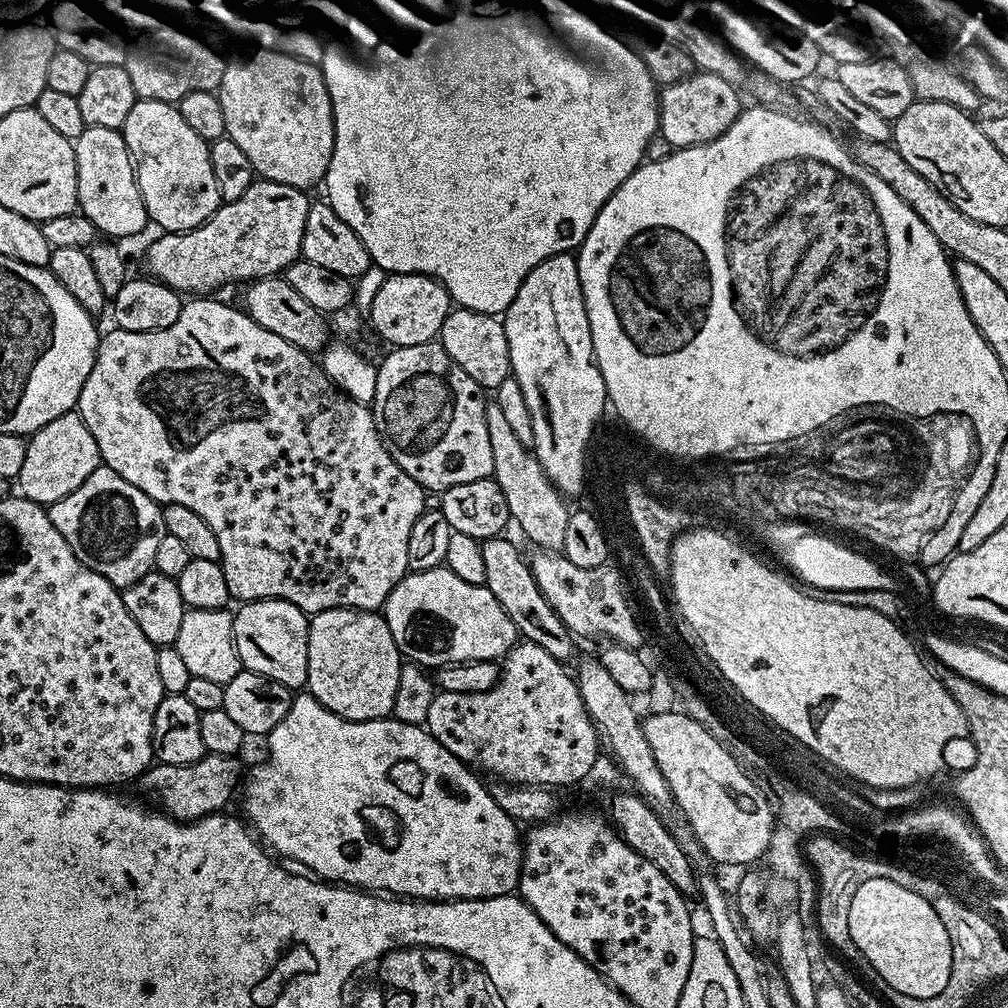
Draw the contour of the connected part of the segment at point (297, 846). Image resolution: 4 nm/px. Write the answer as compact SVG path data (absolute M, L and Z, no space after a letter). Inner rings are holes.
M296 694L293 695L292 705L286 718L282 718L282 722L278 722L278 726L274 726L274 730L268 733L266 743L268 743L268 757L265 758L264 764L258 765L249 776L247 773L246 783L242 788L244 808L249 816L247 819L251 827L269 845L270 843L284 844L285 854L293 856L298 863L305 864L309 868L307 871L315 874L321 881L425 902L451 902L458 899L489 900L495 896L507 896L519 889L522 836L521 833L516 833L517 821L503 812L487 787L484 789L480 785L481 777L463 760L459 760L457 756L450 754L450 750L442 747L430 735L427 727L407 725L406 722L395 718L343 720L341 716L335 716L333 712L322 707L310 694Z

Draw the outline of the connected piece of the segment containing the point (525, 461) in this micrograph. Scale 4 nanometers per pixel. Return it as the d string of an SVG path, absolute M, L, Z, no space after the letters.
M494 402L485 407L486 431L490 434L490 454L494 454L492 476L506 494L509 517L524 531L524 536L537 549L555 552L566 542L566 522L570 515L569 501L550 482L542 470L536 453L529 445L519 441L504 416L504 411Z

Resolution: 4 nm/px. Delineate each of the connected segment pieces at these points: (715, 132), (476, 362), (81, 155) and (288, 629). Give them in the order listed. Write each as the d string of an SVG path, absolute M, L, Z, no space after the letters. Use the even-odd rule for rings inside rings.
M693 71L692 75L682 78L682 82L665 84L659 89L660 126L658 134L670 142L673 150L689 148L710 142L727 130L740 117L741 93L730 82L718 78L718 74Z
M453 307L446 322L442 322L438 342L446 354L450 354L450 358L454 358L454 362L458 362L458 366L485 390L495 390L511 377L510 346L506 342L503 319L469 308Z
M88 126L74 141L74 147L76 203L82 215L94 222L97 233L108 238L136 236L144 227L149 227L148 211L136 181L136 169L132 163L132 156L128 153L123 131Z
M282 599L251 600L233 613L232 635L243 667L282 682L293 690L307 685L309 674L309 634L307 613Z

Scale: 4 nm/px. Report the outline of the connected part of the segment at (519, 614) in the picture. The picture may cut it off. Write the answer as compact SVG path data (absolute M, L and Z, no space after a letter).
M503 535L491 536L482 543L482 558L486 565L486 587L492 591L494 598L506 610L510 622L514 622L517 633L527 643L542 646L546 654L556 660L568 662L572 656L573 633L569 632L562 618L546 602L538 582L534 578L529 561Z

